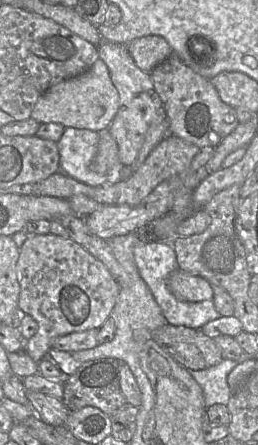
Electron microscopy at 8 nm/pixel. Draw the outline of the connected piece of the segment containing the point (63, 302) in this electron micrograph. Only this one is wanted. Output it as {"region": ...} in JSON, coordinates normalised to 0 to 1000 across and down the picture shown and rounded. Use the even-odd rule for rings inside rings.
{"region":[[[112,526],[74,557],[74,578],[66,587],[66,625],[78,638],[78,663],[70,688],[78,697],[116,708],[143,726],[143,746],[101,766],[97,791],[128,807],[132,813],[151,816],[174,796],[202,782],[202,766],[229,755],[244,755],[283,746],[310,746],[349,739],[384,739],[407,719],[430,708],[442,692],[446,679],[465,656],[465,645],[450,627],[430,618],[415,600],[372,578],[349,571],[329,557],[310,548],[291,544],[271,533],[236,533],[205,526]]]}

